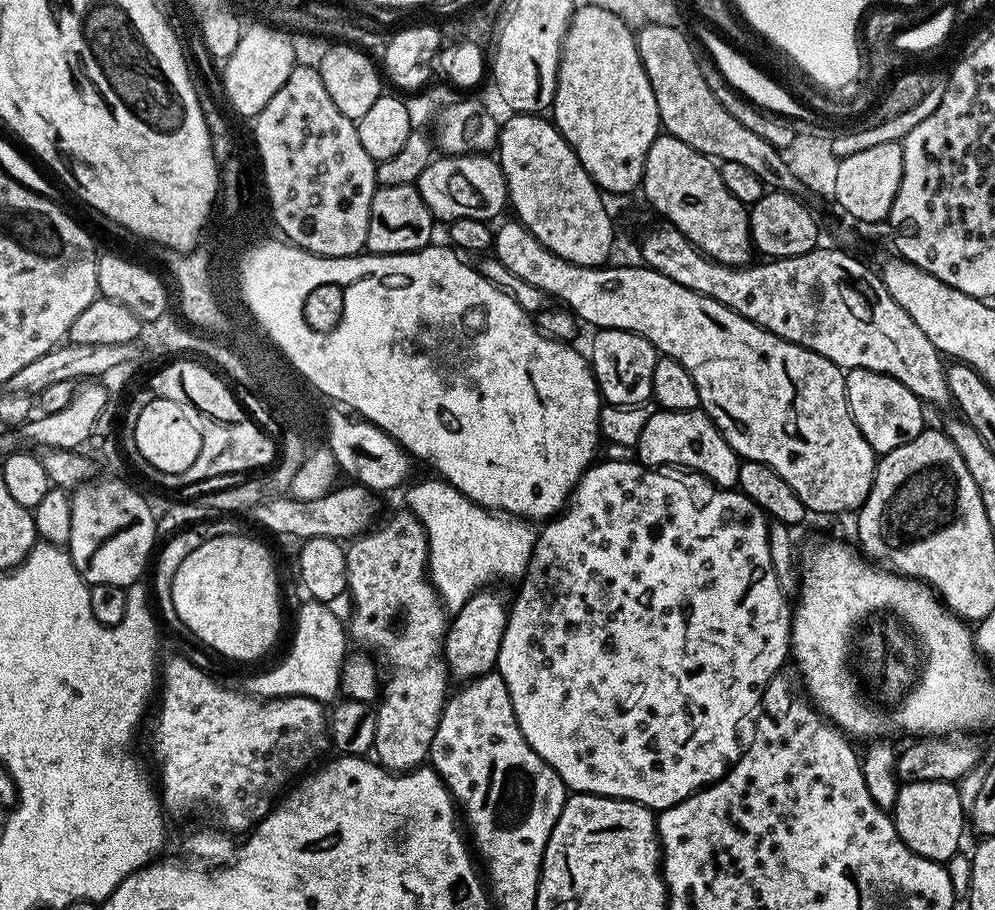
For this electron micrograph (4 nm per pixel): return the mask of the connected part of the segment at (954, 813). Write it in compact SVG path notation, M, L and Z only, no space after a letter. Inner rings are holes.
M950 780L900 784L894 823L902 842L906 842L914 854L927 860L948 862L960 848L964 824L966 828L966 810L962 806L959 787Z

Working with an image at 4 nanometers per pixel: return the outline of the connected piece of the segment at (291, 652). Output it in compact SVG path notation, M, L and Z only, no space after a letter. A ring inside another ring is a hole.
M309 599L296 616L296 633L292 645L277 668L256 676L246 685L247 691L257 698L281 696L309 696L321 702L335 701L342 692L342 673L350 636L346 624L331 612L327 603Z

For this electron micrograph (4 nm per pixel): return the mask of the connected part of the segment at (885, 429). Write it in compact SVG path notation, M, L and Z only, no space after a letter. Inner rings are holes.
M861 368L847 369L844 381L850 414L866 442L877 454L890 450L898 450L898 446L906 446L906 442L914 442L918 434L925 431L925 405L902 382L874 370Z

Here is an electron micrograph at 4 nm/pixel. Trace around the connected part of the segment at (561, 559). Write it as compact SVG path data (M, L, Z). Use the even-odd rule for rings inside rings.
M604 458L601 460L601 464L596 462L585 468L584 475L577 480L576 488L568 497L568 502L562 511L551 517L537 531L536 545L532 551L528 569L524 571L518 584L520 593L517 594L516 601L508 608L508 625L502 634L502 646L498 650L495 671L499 672L500 677L506 682L506 690L510 690L510 702L514 706L516 721L520 723L520 729L526 742L530 742L533 750L560 775L565 789L571 790L573 793L588 792L592 796L614 796L617 800L633 800L653 810L663 810L682 802L693 792L699 792L701 788L715 784L740 759L742 755L740 723L759 709L766 686L783 669L780 667L783 666L784 659L786 661L789 659L793 609L790 607L789 597L785 596L778 586L778 578L774 574L774 566L770 562L770 546L768 545L770 521L757 504L750 502L750 498L746 498L738 490L716 490L713 491L714 494L709 500L704 500L700 504L699 498L678 477L667 476L667 471L657 470L647 464L639 463L635 459L609 460Z

